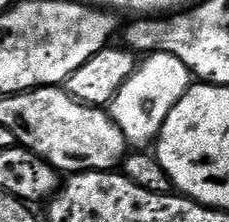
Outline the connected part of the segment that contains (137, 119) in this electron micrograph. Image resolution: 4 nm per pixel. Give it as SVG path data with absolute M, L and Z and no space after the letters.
M149 53L137 64L136 69L122 83L118 95L114 95L110 112L114 123L122 127L129 146L148 147L160 136L166 123L166 115L174 111L178 99L186 95L188 86L193 84L192 72L173 53Z

